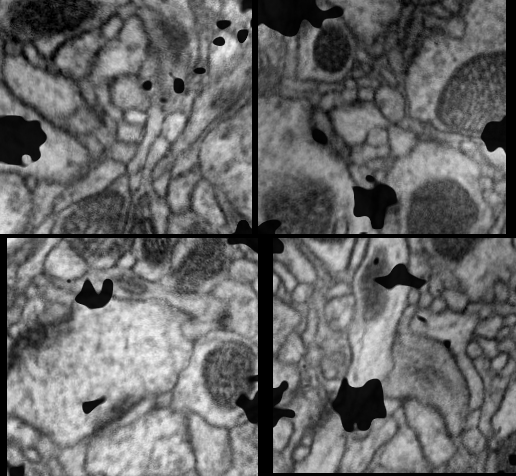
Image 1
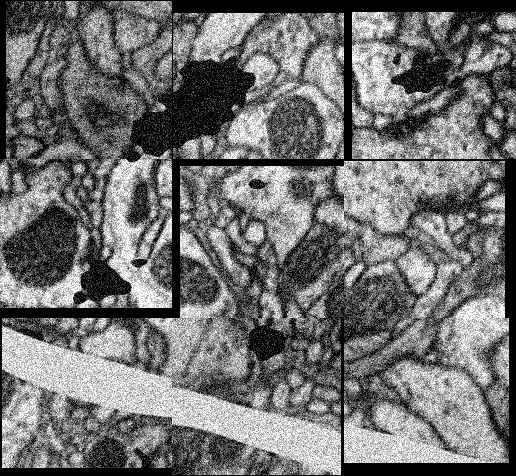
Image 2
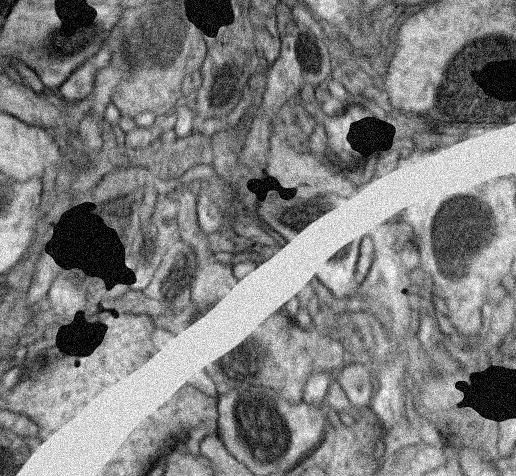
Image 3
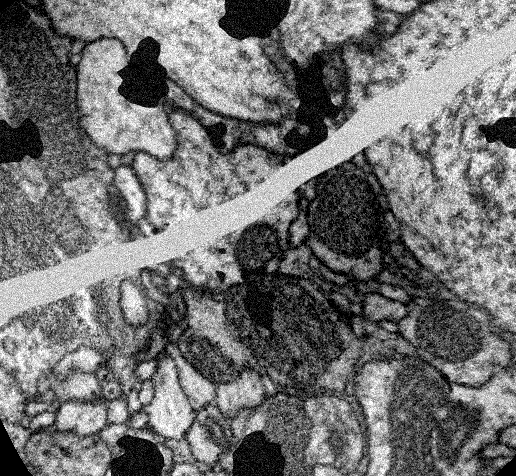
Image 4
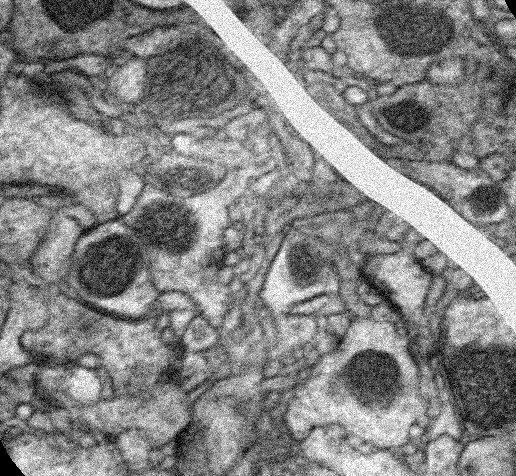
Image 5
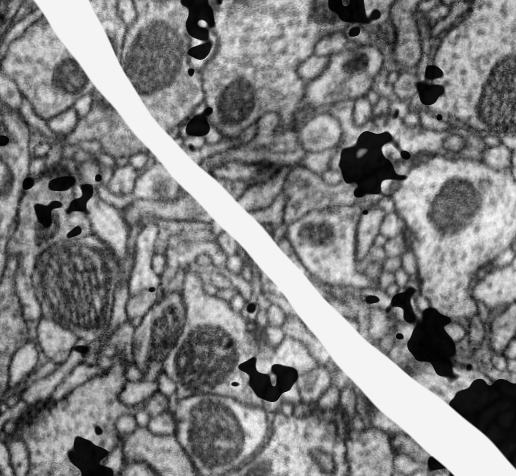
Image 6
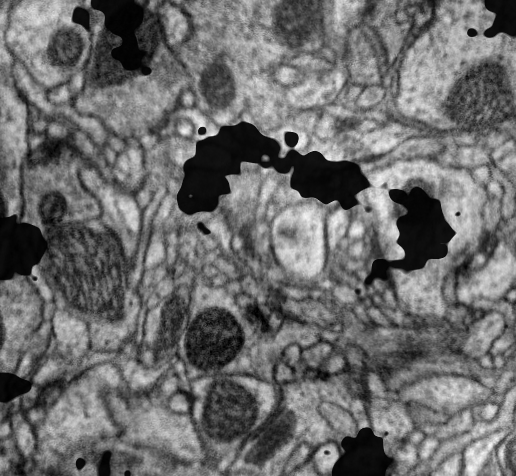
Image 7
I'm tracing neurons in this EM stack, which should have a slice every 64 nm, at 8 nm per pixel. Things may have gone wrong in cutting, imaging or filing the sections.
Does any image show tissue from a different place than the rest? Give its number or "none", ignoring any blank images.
4

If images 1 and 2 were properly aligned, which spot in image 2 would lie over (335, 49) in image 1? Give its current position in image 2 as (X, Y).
(100, 462)

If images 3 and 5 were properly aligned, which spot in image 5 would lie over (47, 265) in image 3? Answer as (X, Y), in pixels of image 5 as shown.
(159, 41)

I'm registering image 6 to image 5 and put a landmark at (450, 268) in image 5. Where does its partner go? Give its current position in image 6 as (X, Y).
(392, 90)

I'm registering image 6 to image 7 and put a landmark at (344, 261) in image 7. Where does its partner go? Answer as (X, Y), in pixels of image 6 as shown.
(375, 257)

